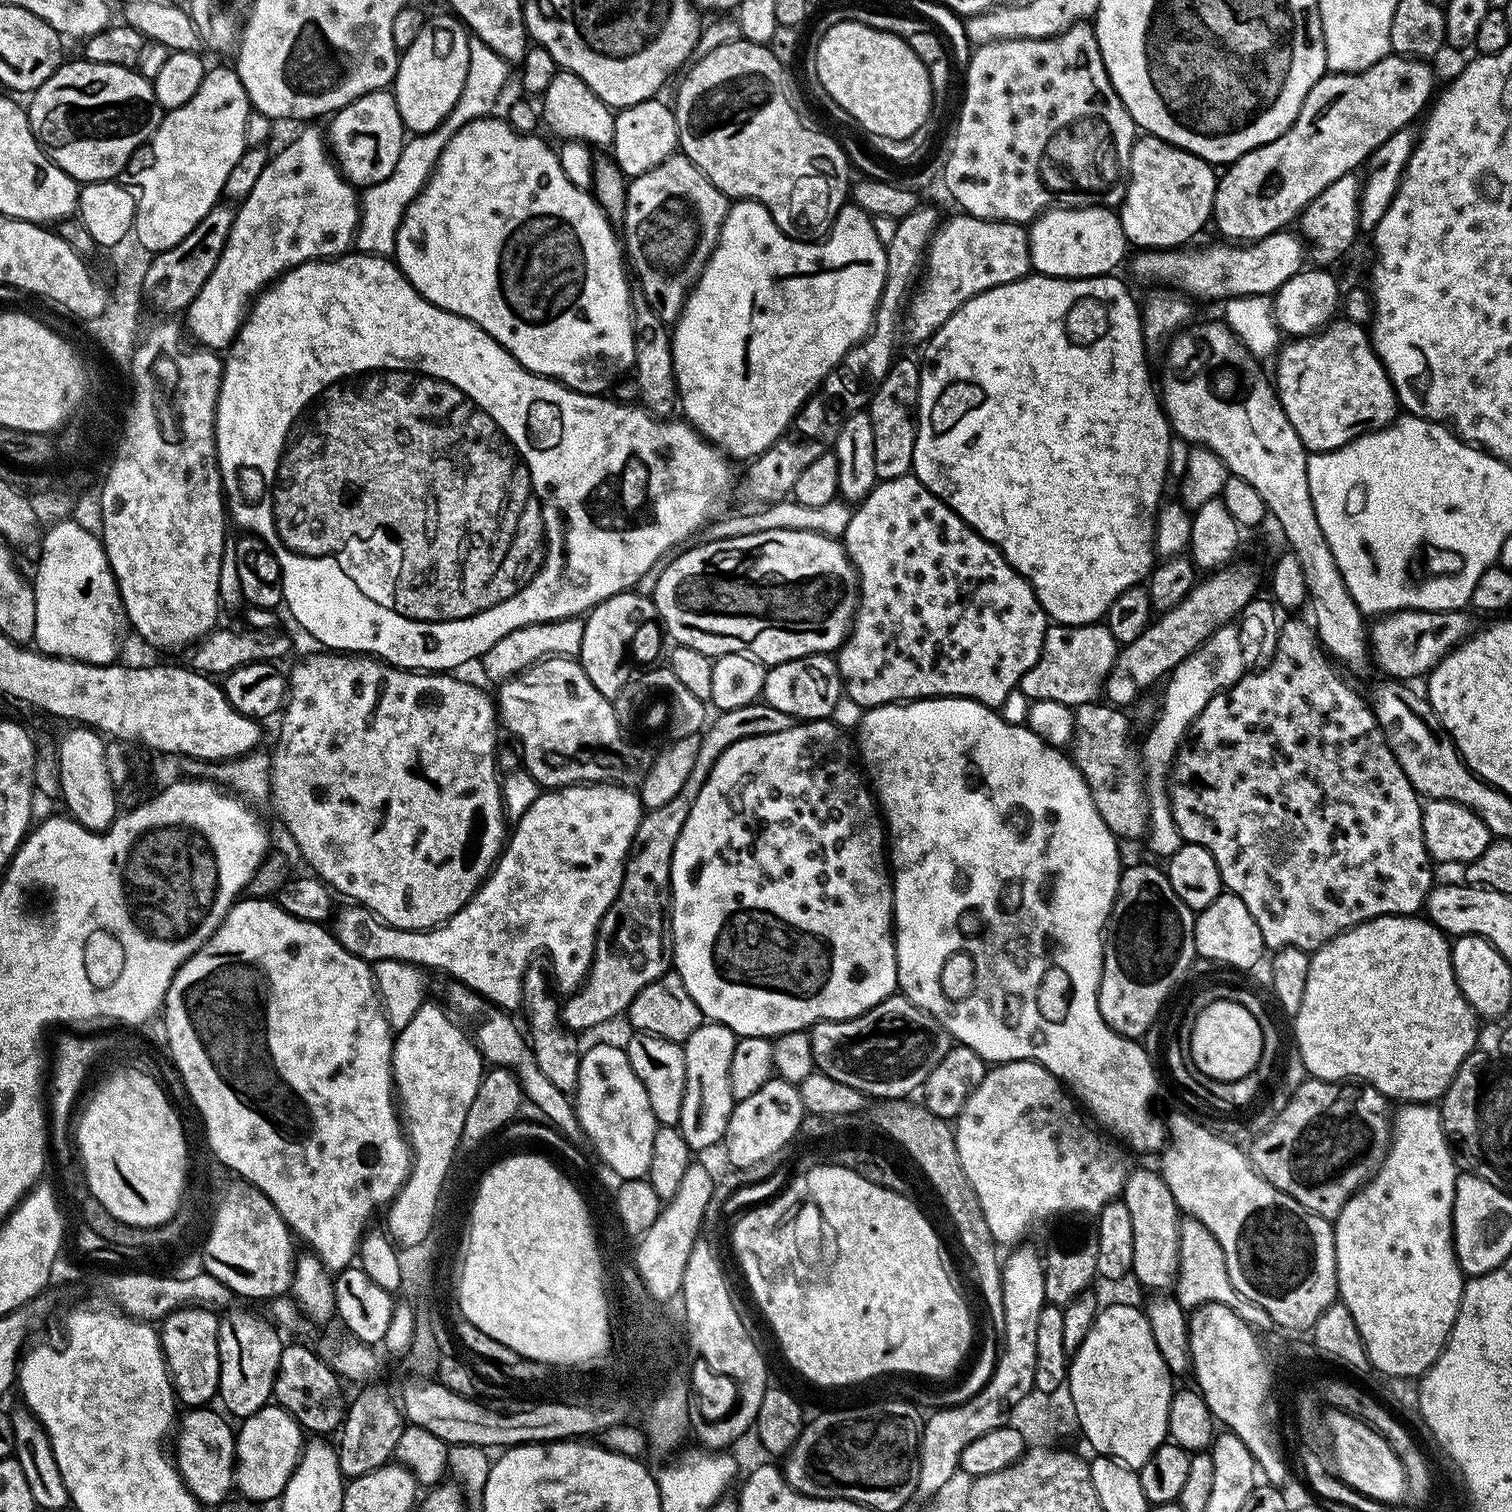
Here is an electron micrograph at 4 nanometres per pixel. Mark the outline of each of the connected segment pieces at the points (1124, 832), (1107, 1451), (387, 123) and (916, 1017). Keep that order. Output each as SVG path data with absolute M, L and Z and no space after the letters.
M1107 702L1078 704L1074 708L1076 714L1076 735L1070 745L1070 759L1077 770L1084 776L1088 788L1092 791L1094 802L1098 806L1098 814L1102 814L1102 822L1115 834L1117 841L1136 840L1148 831L1148 790L1146 787L1146 769L1141 749L1132 741L1132 724L1128 721L1127 711Z
M1105 1303L1093 1318L1085 1340L1070 1356L1066 1383L1073 1395L1078 1428L1084 1431L1085 1438L1096 1447L1095 1451L1101 1456L1119 1460L1128 1468L1139 1470L1158 1445L1169 1439L1168 1415L1174 1391L1172 1381L1174 1376L1168 1371L1166 1362L1154 1344L1150 1322L1145 1313L1132 1304Z
M391 91L367 92L335 113L330 123L326 128L328 147L336 167L349 184L363 190L382 182L382 178L390 178L406 143L406 129Z
M893 994L886 997L882 1002L878 1002L878 1006L874 1006L870 1010L866 1010L862 1014L858 1014L849 1020L819 1020L817 1024L812 1025L808 1032L810 1038L810 1046L812 1047L812 1062L815 1071L826 1074L830 1078L834 1078L834 1082L846 1082L846 1086L854 1086L854 1090L864 1093L865 1097L872 1098L877 1096L877 1101L887 1102L890 1100L899 1100L901 1098L911 1097L912 1091L919 1089L923 1085L924 1079L930 1074L930 1070L934 1070L934 1066L938 1066L938 1062L950 1051L954 1046L954 1041L947 1032L941 1028L940 1023L928 1012L923 1012L918 1006L910 1003L902 994Z

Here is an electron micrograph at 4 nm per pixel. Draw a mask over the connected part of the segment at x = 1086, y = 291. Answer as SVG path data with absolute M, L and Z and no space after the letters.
M1029 274L1029 275L1027 275L1027 276L1023 276L1023 278L1021 278L1021 279L1020 279L1020 280L1015 280L1015 281L1014 281L1014 282L1006 282L1006 283L1005 283L1005 284L1003 284L1003 285L1002 285L1002 286L994 286L994 287L993 287L993 288L991 288L991 289L990 289L990 290L986 290L986 291L985 291L985 292L983 292L983 293L982 293L982 294L978 294L978 295L977 295L977 296L975 296L975 297L974 297L974 298L970 298L970 299L969 299L969 300L968 300L968 301L967 301L967 302L966 302L966 303L965 303L965 304L964 304L964 305L963 305L963 306L962 306L962 307L960 307L960 309L958 309L958 310L957 310L957 312L956 312L956 313L955 313L955 314L953 314L953 315L952 315L952 316L951 316L951 317L950 317L950 319L949 319L949 320L948 320L948 321L946 321L946 323L945 323L945 324L944 324L944 325L942 325L942 326L941 326L941 328L939 328L939 330L938 330L938 331L937 331L937 332L936 332L936 333L935 333L935 334L933 334L933 335L932 335L932 337L931 337L931 338L930 338L930 339L929 339L929 340L927 340L927 342L926 342L926 343L925 343L925 344L924 344L924 345L923 345L923 348L922 348L922 351L924 351L924 360L923 360L923 359L922 359L922 363L921 363L921 364L920 364L920 410L919 410L919 413L918 413L918 419L917 419L917 422L916 422L916 441L915 441L915 442L914 442L914 458L913 458L913 459L912 459L912 472L913 472L913 473L914 473L914 475L915 475L915 476L917 476L917 477L918 477L918 479L920 479L920 481L921 481L921 482L922 482L922 483L923 483L923 484L925 484L925 486L927 486L927 487L928 487L928 489L929 489L929 490L930 490L930 491L932 491L932 493L933 493L933 494L934 494L934 495L935 495L935 496L936 496L936 497L937 497L937 498L938 498L938 499L939 499L939 500L941 500L941 502L942 502L942 503L943 503L943 504L945 504L945 505L946 505L946 506L950 506L950 510L954 510L954 514L958 514L958 518L962 518L962 519L963 519L963 520L965 520L965 521L966 521L966 523L968 523L968 525L970 525L970 527L971 527L971 528L973 528L973 530L975 530L975 531L976 531L976 533L977 533L977 534L978 534L978 535L980 535L980 536L981 536L981 537L982 537L982 538L986 538L986 542L990 542L990 543L991 543L991 544L992 544L992 545L994 545L994 547L995 547L995 548L999 548L999 549L1000 549L1000 553L1002 553L1002 555L1003 555L1003 556L1004 556L1004 557L1005 557L1005 558L1006 558L1006 562L1010 562L1010 566L1011 566L1011 567L1012 567L1012 568L1013 568L1013 569L1014 569L1014 570L1018 570L1018 574L1022 574L1022 578L1026 578L1026 579L1027 579L1027 580L1028 580L1028 581L1029 581L1029 582L1030 582L1030 586L1031 586L1031 587L1032 587L1032 589L1033 589L1033 590L1034 590L1034 594L1035 594L1035 595L1036 595L1036 597L1037 597L1037 598L1038 598L1038 602L1039 602L1039 603L1040 603L1040 605L1041 605L1041 606L1042 606L1042 610L1043 610L1043 611L1044 611L1044 612L1045 612L1045 613L1046 613L1046 615L1048 615L1048 619L1049 619L1049 621L1052 621L1052 622L1055 622L1055 623L1057 623L1057 624L1095 624L1095 623L1097 623L1097 622L1100 622L1100 621L1103 621L1103 620L1104 620L1104 619L1105 619L1105 617L1107 617L1107 614L1108 614L1108 607L1109 607L1109 606L1110 606L1110 602L1114 602L1114 598L1118 598L1118 594L1122 594L1122 590L1126 590L1126 589L1127 589L1127 588L1135 588L1135 587L1137 587L1137 585L1139 585L1139 584L1140 584L1140 583L1141 583L1141 581L1143 581L1143 580L1144 580L1144 579L1145 579L1145 577L1147 577L1147 576L1148 576L1148 575L1149 575L1149 573L1151 573L1151 571L1152 571L1152 569L1153 569L1153 567L1154 567L1154 559L1153 559L1153 560L1152 560L1152 556L1153 556L1153 557L1154 557L1154 541L1155 541L1155 538L1156 538L1156 517L1157 517L1157 515L1158 515L1158 509L1159 509L1159 507L1160 507L1160 505L1161 505L1161 503L1162 503L1162 497L1160 497L1160 495L1162 495L1162 494L1163 494L1163 492L1164 492L1164 479L1166 479L1166 478L1167 478L1167 479L1169 479L1169 476L1170 476L1170 473L1169 473L1169 468L1168 468L1168 455L1169 455L1169 454L1170 454L1170 442L1171 442L1171 440L1172 440L1172 438L1173 438L1173 437L1174 437L1174 433L1173 433L1173 431L1172 431L1172 429L1171 429L1171 427L1170 427L1170 425L1169 425L1169 422L1168 422L1168 418L1167 418L1167 416L1165 416L1165 415L1164 415L1164 410L1163 410L1163 407L1162 407L1162 400L1161 400L1161 397L1160 397L1160 396L1159 396L1159 395L1158 395L1158 392L1157 392L1157 389L1156 389L1156 388L1155 388L1155 387L1154 387L1154 380L1153 380L1153 384L1152 384L1152 376L1151 376L1151 374L1150 374L1150 373L1148 373L1148 360L1147 360L1147 358L1146 358L1146 357L1144 357L1144 352L1145 352L1145 353L1146 353L1146 345L1145 345L1145 343L1144 343L1144 326L1143 326L1143 323L1142 323L1142 312L1141 312L1141 309L1140 309L1140 308L1139 308L1139 307L1138 307L1138 300L1137 300L1137 304L1136 304L1136 300L1135 300L1135 298L1134 298L1134 297L1132 297L1132 296L1131 296L1131 294L1130 294L1130 293L1128 293L1128 288L1127 288L1127 286L1126 286L1126 285L1124 285L1124 284L1123 284L1123 282L1122 282L1122 281L1120 281L1120 280L1119 280L1119 278L1118 278L1118 277L1119 277L1119 275L1116 275L1116 274L1109 274L1109 275L1106 275L1106 276L1091 276L1091 277L1090 277L1090 278L1086 278L1086 279L1085 279L1085 280L1063 280L1063 279L1062 279L1062 278L1058 278L1058 277L1057 277L1057 276L1042 276L1042 275L1039 275L1039 274Z

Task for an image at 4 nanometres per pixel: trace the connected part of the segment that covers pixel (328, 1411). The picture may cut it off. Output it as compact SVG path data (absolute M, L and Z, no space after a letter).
M285 1343L280 1350L278 1370L272 1387L272 1400L285 1408L308 1434L335 1433L344 1423L346 1399L340 1389L341 1377L325 1360L304 1344Z

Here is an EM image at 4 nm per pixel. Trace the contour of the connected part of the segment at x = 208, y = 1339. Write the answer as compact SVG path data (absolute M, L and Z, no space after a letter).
M199 1306L179 1308L159 1325L160 1348L168 1363L168 1375L172 1377L177 1401L185 1409L203 1408L217 1399L220 1390L219 1329L220 1316L211 1308Z

